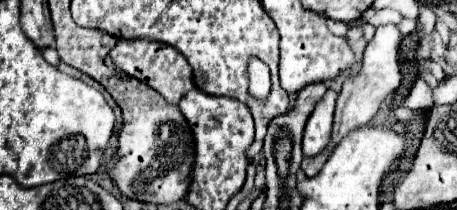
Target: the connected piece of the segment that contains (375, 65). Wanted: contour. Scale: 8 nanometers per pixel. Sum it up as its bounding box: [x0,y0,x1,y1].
[302,24,402,176]

